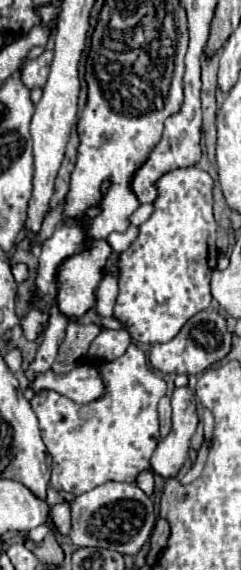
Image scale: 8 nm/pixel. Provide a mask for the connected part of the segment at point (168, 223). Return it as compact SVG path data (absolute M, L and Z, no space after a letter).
M198 167L174 169L166 173L156 183L160 197L154 201L154 215L138 227L140 233L136 241L120 255L120 293L114 307L114 317L128 325L128 333L138 343L166 343L174 339L182 325L198 311L204 311L212 301L210 279L217 265L212 183L212 177Z

